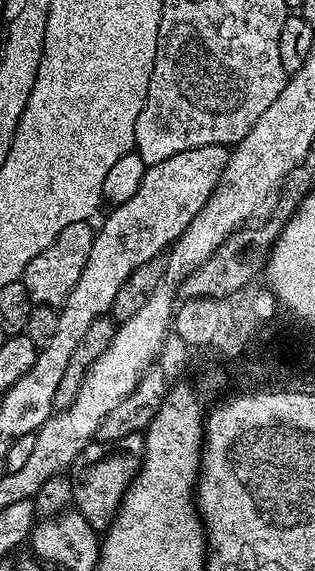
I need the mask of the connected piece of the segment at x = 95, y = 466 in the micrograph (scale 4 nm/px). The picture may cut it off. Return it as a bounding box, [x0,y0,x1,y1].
[72,433,146,531]

